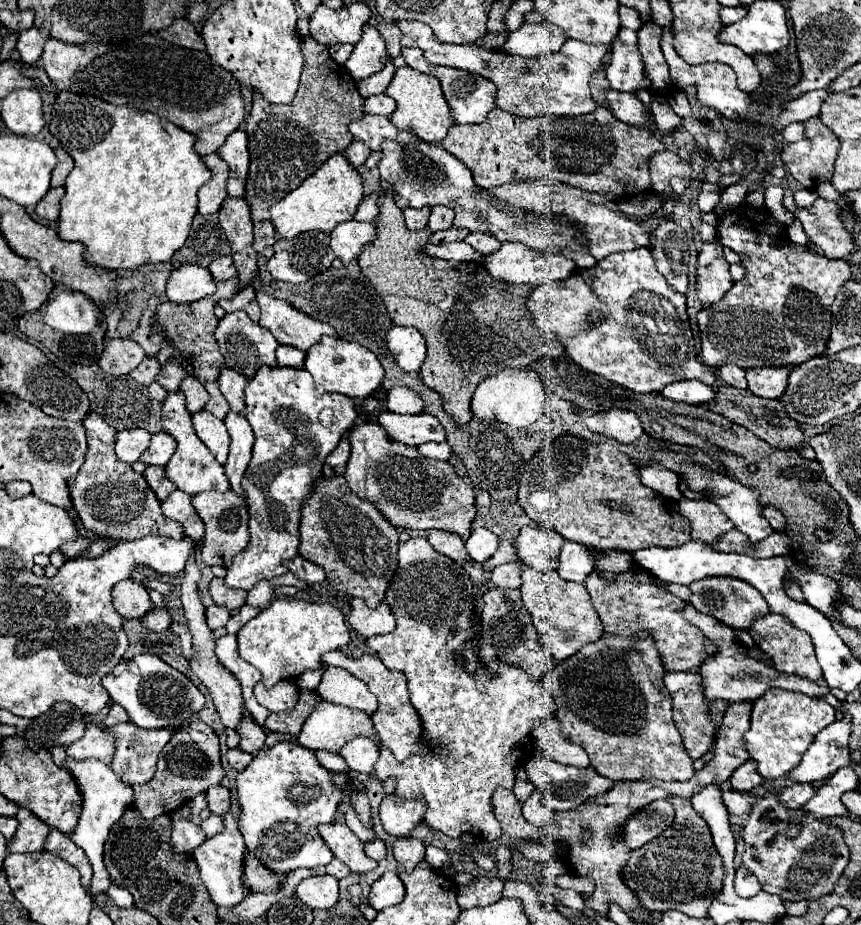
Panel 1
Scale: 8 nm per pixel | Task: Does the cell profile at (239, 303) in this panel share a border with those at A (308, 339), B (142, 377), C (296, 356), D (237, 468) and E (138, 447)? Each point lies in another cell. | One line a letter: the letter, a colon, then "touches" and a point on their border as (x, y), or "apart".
A: touches (257, 302)
B: apart
C: apart
D: apart
E: apart

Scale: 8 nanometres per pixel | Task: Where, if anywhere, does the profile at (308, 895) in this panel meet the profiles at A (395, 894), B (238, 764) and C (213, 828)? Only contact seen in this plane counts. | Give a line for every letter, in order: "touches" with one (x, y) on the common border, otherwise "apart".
A: apart
B: apart
C: apart

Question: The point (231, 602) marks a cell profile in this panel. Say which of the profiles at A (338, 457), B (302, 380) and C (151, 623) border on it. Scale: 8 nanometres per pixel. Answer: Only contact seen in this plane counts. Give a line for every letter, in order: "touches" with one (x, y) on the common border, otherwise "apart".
A: apart
B: touches (233, 587)
C: apart

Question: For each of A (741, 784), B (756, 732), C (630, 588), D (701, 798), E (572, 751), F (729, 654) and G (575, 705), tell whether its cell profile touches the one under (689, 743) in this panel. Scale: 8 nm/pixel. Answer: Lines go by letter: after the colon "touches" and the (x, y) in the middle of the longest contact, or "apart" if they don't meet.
A: apart
B: apart
C: touches (681, 671)
D: apart
E: apart
F: touches (703, 690)
G: touches (673, 718)

